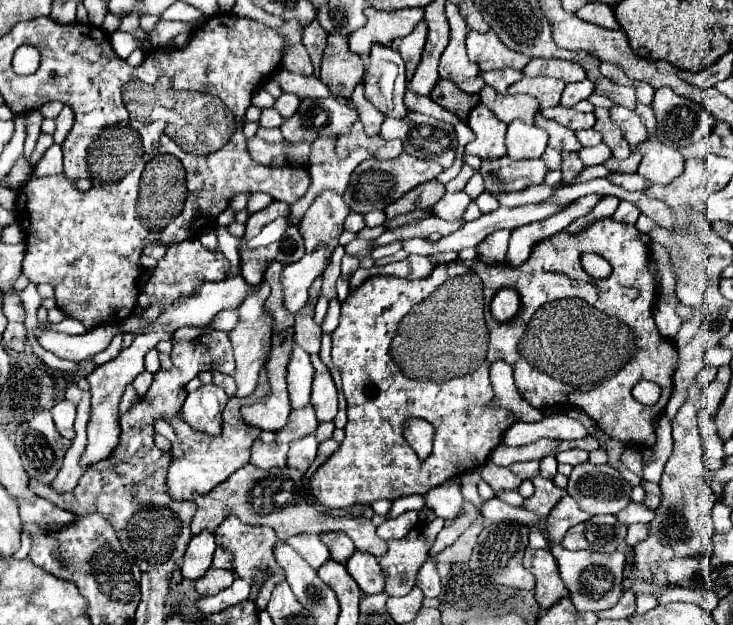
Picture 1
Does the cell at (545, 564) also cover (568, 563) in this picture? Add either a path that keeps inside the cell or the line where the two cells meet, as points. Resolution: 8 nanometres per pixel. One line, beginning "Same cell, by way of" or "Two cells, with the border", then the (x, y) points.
Two cells, with the border (548, 549), (556, 559), (561, 579), (568, 589), (568, 596)

